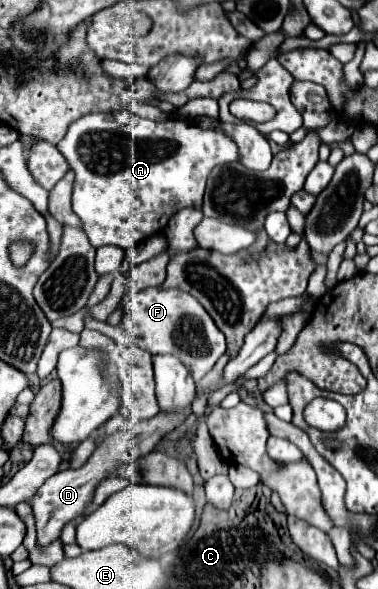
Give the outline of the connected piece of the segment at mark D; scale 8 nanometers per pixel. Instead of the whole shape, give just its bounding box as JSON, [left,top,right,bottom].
[31,433,129,549]

